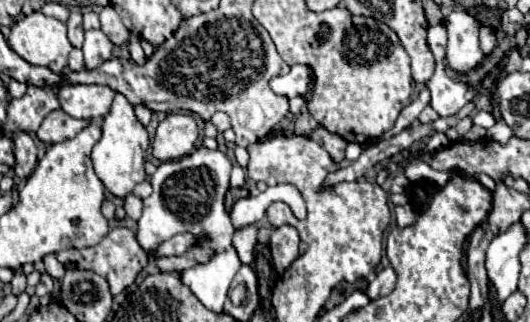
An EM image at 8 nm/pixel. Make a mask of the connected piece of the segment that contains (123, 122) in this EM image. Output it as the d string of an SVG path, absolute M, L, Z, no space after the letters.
M116 94L110 112L102 120L102 138L92 148L94 172L110 194L114 194L118 198L126 198L128 194L134 192L134 186L146 178L144 162L146 162L148 146L150 146L148 132L138 122L138 118L134 114L134 106L122 94Z

